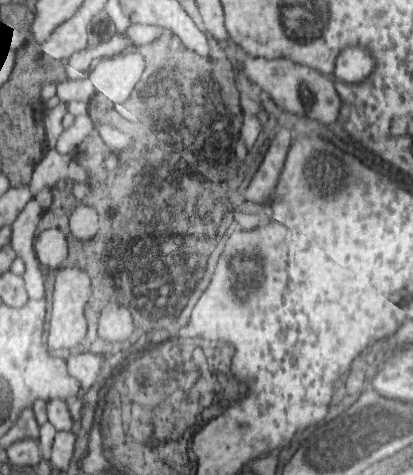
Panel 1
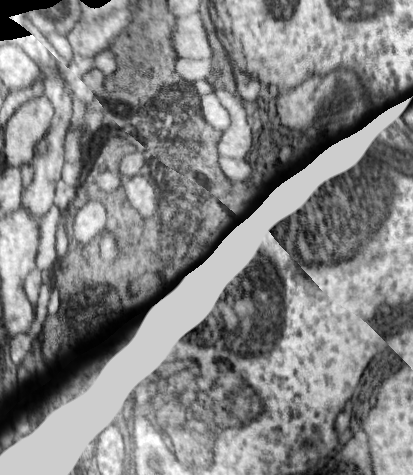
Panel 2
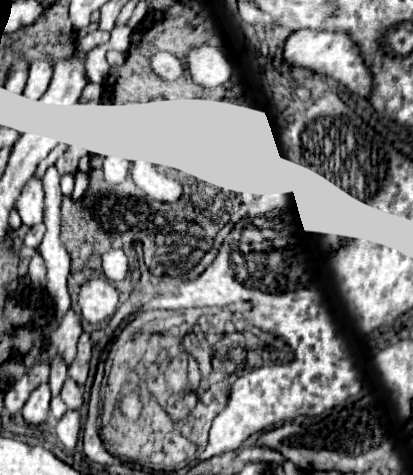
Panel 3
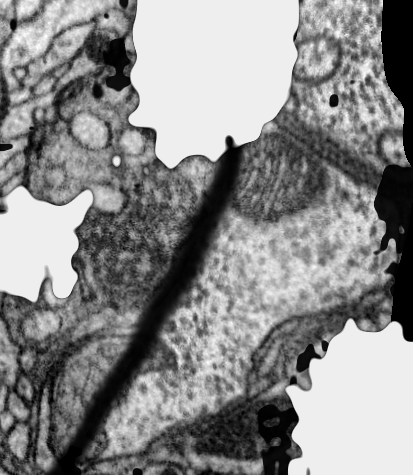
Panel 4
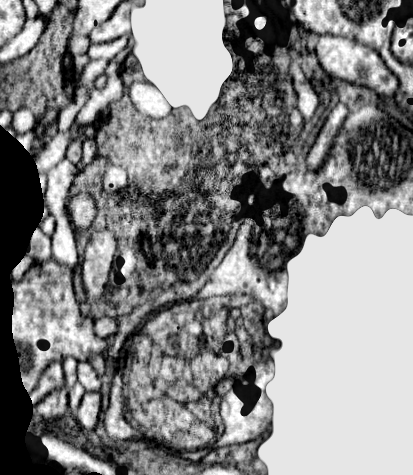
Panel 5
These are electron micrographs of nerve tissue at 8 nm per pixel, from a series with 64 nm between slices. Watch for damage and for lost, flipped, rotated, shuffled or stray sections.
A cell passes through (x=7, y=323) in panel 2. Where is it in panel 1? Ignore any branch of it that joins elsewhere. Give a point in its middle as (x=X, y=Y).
(x=0, y=263)

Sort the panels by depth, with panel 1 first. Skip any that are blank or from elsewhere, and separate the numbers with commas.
1, 5, 4, 3, 2

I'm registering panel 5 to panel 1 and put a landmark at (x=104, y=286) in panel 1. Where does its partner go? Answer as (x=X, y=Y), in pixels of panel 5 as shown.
(x=134, y=246)

